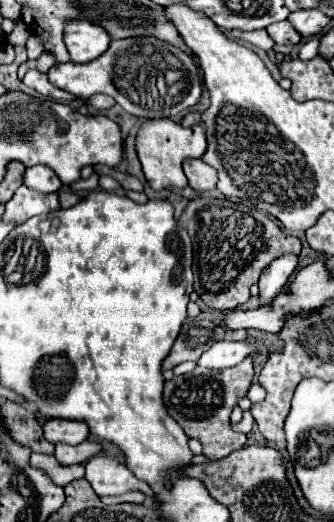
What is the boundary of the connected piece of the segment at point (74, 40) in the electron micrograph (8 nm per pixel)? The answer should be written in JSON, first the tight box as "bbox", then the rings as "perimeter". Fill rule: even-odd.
{"bbox":[64,22,110,64],"perimeter":[[[72,22],[66,26],[64,42],[70,52],[70,60],[78,64],[86,64],[106,52],[110,44],[110,36],[96,24],[90,22]]]}

